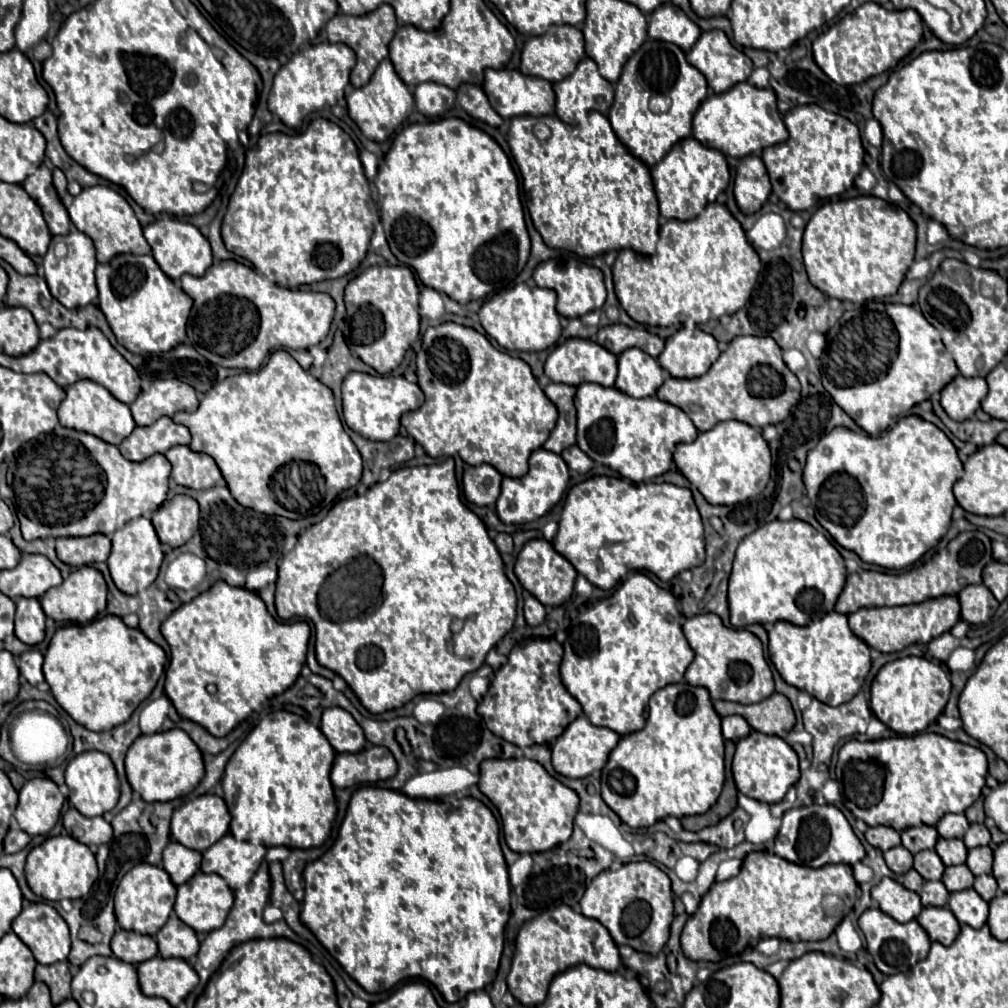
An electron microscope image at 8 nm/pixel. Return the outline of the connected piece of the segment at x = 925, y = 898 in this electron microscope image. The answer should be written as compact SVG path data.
M926 881L920 893L924 907L946 907L948 905L948 891L942 881Z

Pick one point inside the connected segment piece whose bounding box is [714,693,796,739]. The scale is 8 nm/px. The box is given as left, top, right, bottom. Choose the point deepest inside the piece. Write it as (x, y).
(774, 716)

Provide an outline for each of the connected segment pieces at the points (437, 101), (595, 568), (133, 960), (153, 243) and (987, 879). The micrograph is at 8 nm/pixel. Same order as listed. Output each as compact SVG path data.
M420 83L414 89L414 99L416 99L416 109L422 115L436 119L454 107L456 93L438 83Z
M592 477L592 479L586 479L578 485L574 485L568 495L566 495L566 501L564 501L564 507L562 507L562 513L560 513L560 523L558 523L558 533L552 541L554 549L564 555L572 565L574 569L584 575L592 585L600 587L600 589L612 589L628 571L648 571L648 573L654 573L660 581L670 581L672 577L676 577L678 573L686 571L686 569L694 569L698 565L704 563L704 527L702 527L702 519L700 519L700 513L696 511L696 503L692 499L692 493L690 489L686 487L676 487L672 483L628 483L620 477Z
M126 929L114 933L110 947L112 947L114 957L118 957L120 961L130 963L130 965L138 965L138 963L148 961L158 955L158 945L156 945L154 937L136 935L134 931L126 931Z
M158 219L144 227L144 237L148 245L152 247L152 257L160 265L160 269L172 279L178 281L184 273L190 273L194 277L202 277L206 269L212 265L212 251L208 239L190 223L178 221L178 219Z
M978 875L974 881L974 889L984 901L990 901L996 895L998 885L996 885L996 879L992 879L992 875Z

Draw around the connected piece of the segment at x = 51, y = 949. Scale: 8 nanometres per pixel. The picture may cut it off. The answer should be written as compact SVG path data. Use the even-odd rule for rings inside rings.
M28 903L22 913L14 919L12 931L30 947L36 961L42 965L52 965L56 961L64 961L70 953L70 933L66 921L56 913L56 909L48 903Z

